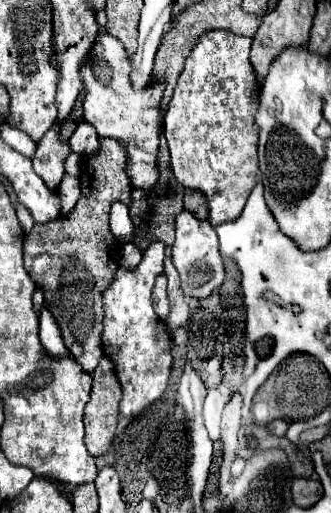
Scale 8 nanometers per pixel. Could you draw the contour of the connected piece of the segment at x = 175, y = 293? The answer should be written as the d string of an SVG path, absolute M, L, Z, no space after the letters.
M167 255L165 257L165 275L169 279L169 285L167 285L167 295L169 295L169 305L171 305L171 313L167 317L167 327L171 331L183 327L189 319L189 305L185 303L185 297L183 297L183 291L179 287L179 275L175 271L175 265L171 263L171 257Z

